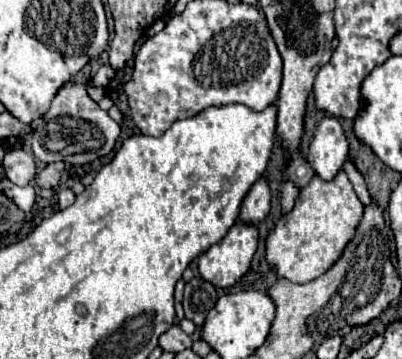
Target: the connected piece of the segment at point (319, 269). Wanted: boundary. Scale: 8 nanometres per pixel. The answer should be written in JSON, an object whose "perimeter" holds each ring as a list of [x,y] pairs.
{"perimeter":[[[340,171],[332,181],[314,177],[296,197],[294,209],[284,215],[268,235],[268,263],[274,267],[278,277],[294,283],[308,283],[320,277],[342,257],[346,245],[354,239],[362,213],[364,205],[356,197],[344,171]]]}

